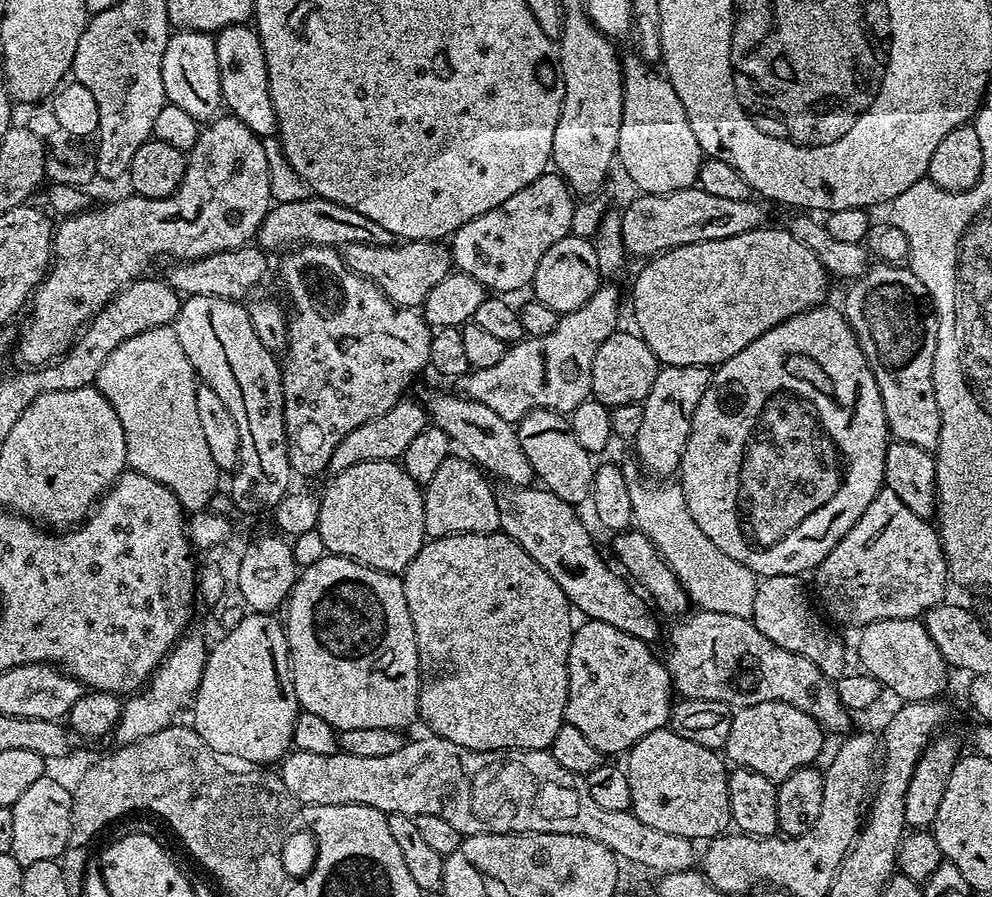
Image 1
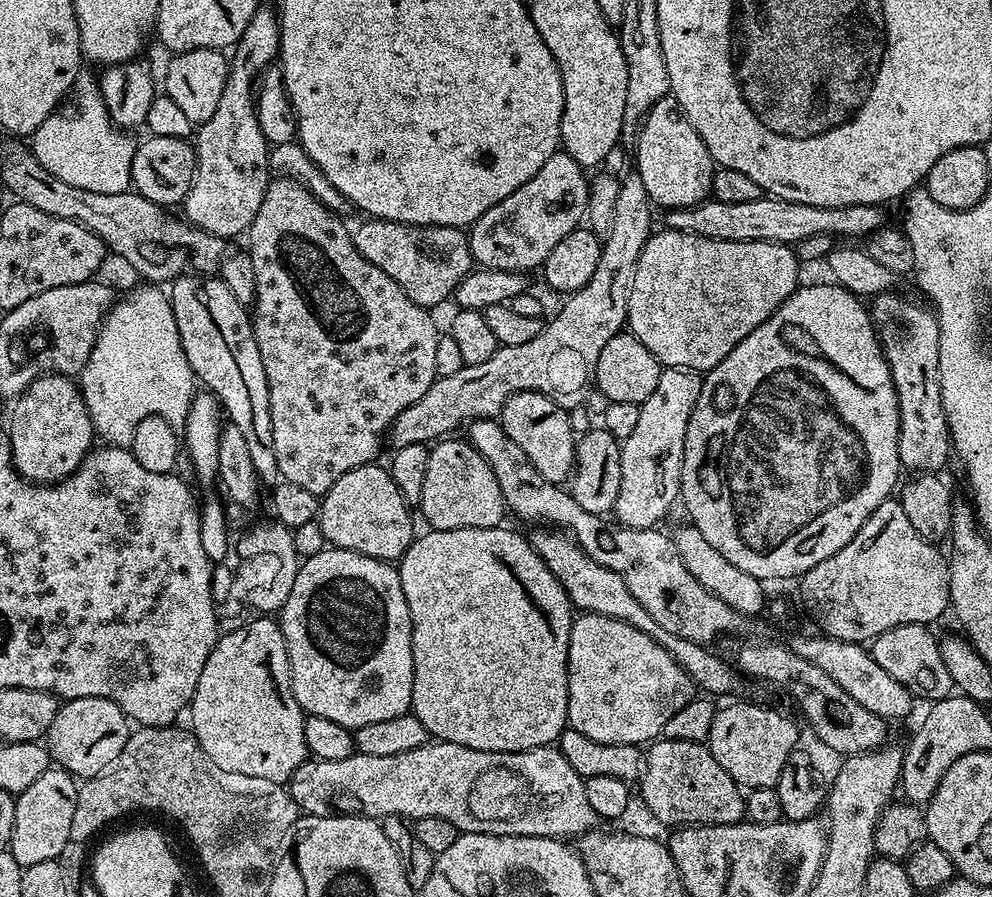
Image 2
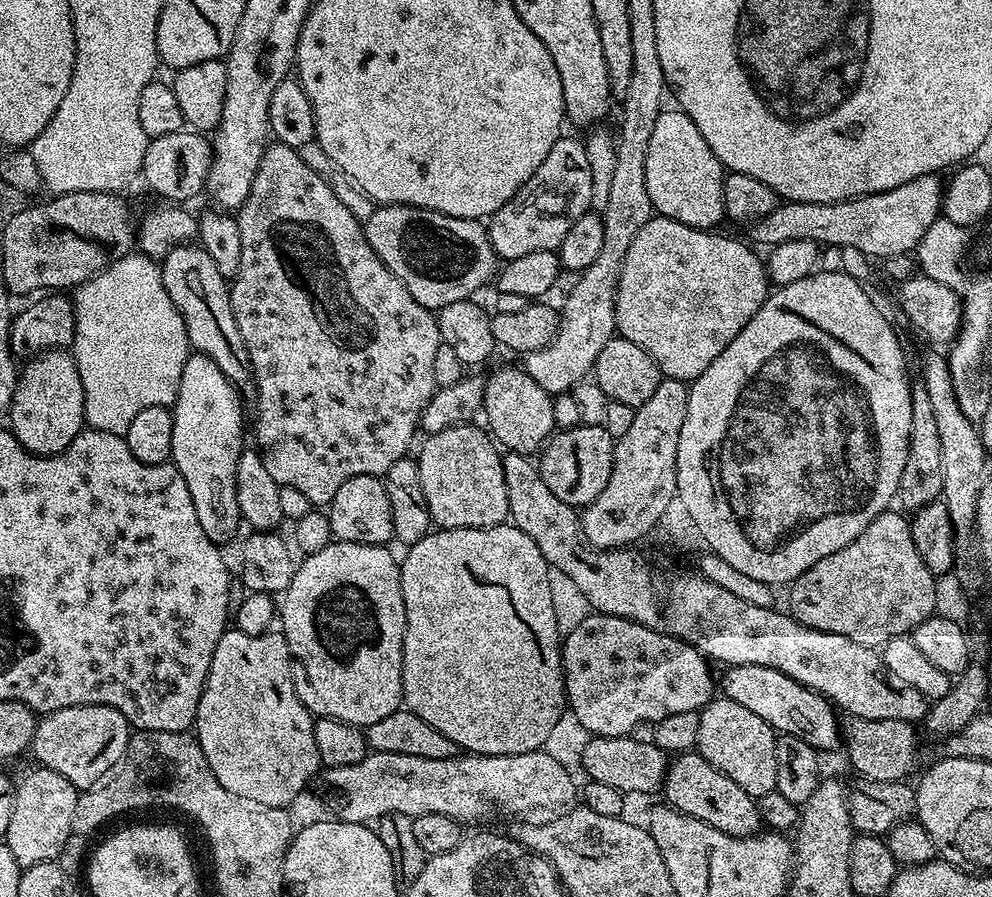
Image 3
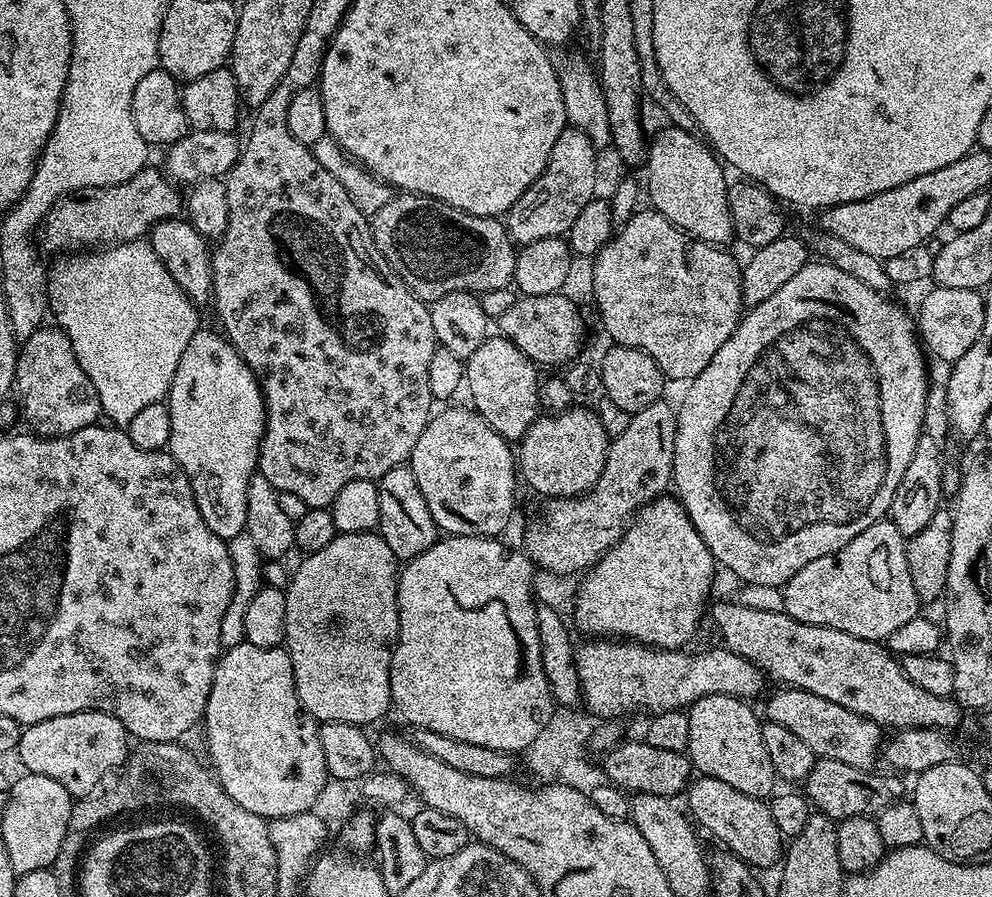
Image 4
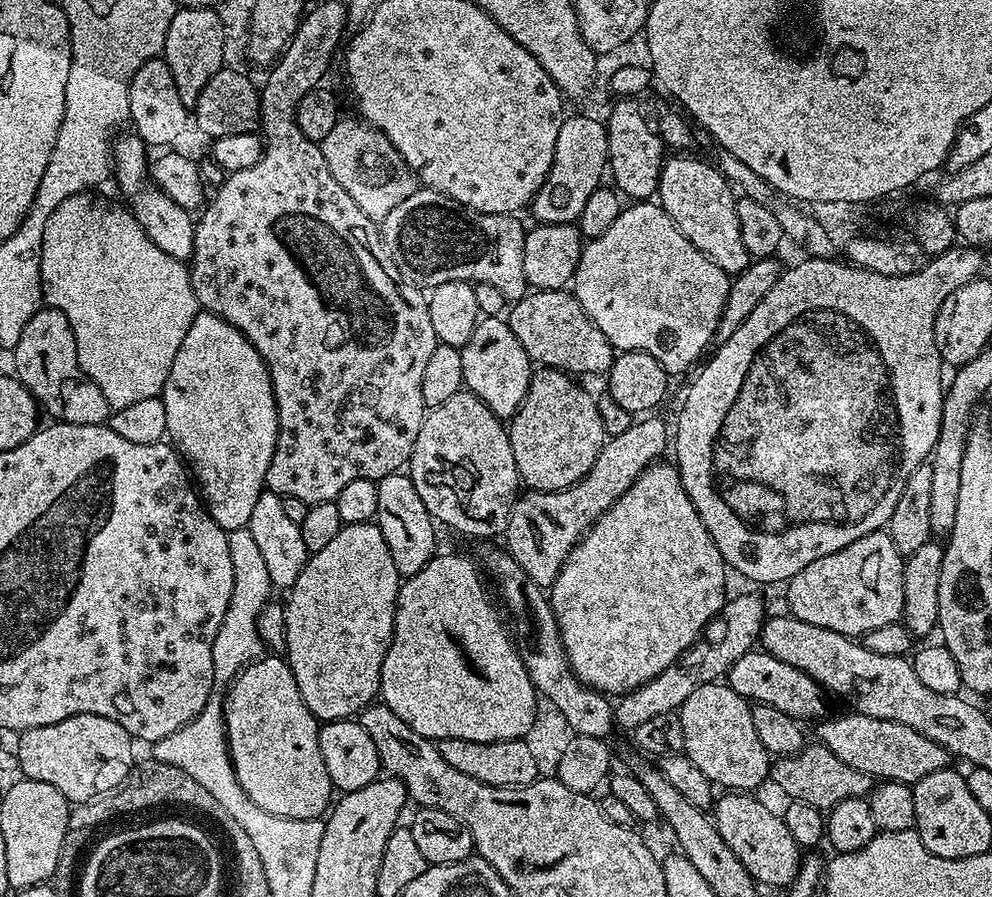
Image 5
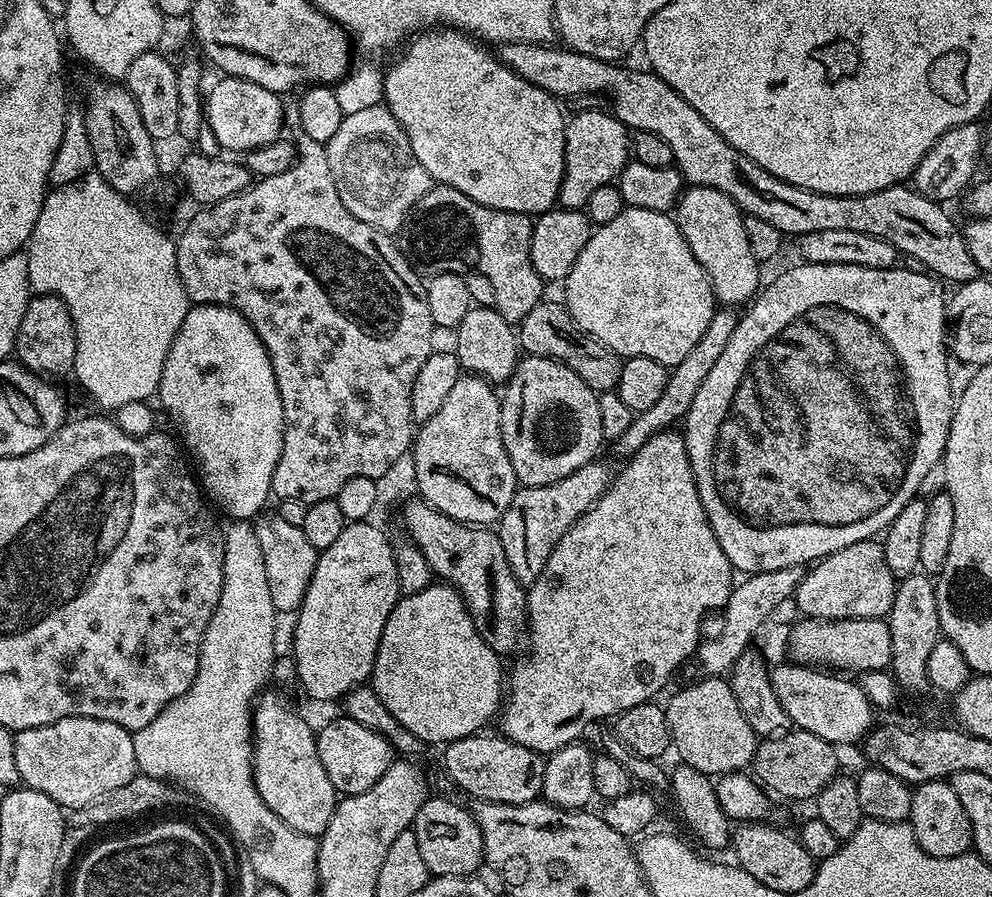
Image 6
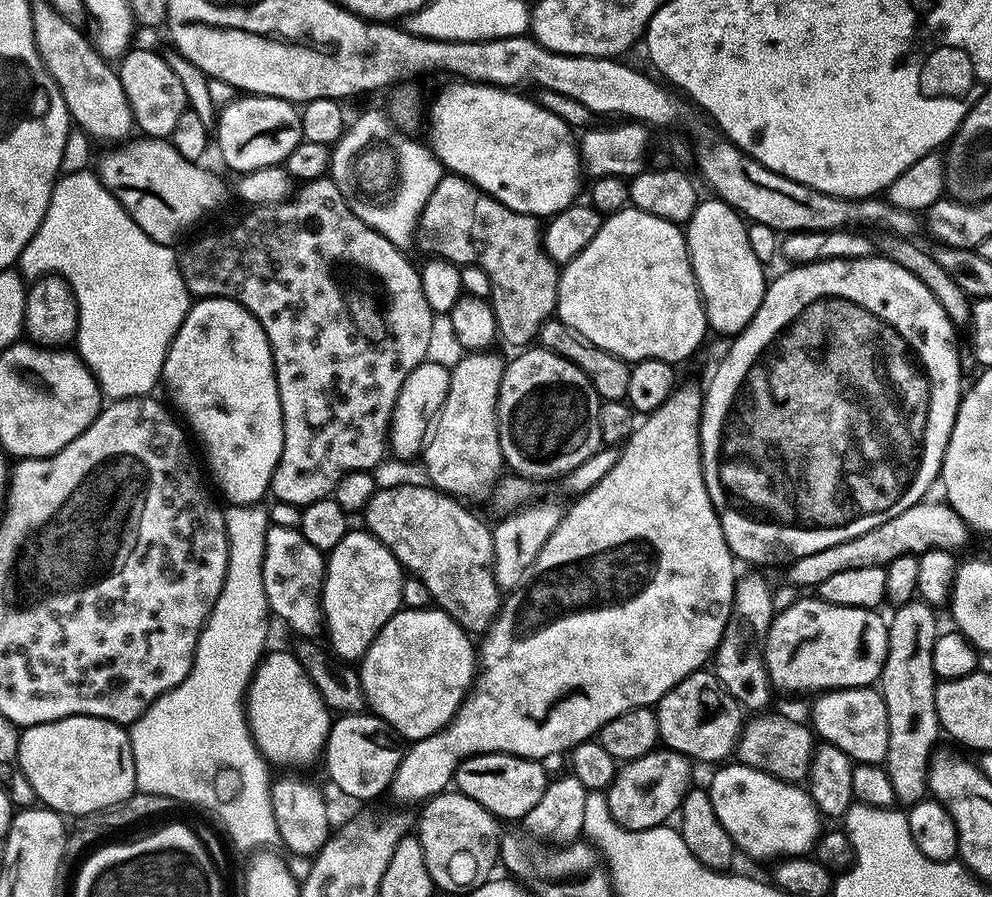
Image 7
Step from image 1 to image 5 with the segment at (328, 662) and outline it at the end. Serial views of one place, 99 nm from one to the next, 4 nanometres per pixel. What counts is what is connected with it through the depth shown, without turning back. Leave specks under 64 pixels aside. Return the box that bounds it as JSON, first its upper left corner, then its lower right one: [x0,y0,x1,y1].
[285,522,402,721]

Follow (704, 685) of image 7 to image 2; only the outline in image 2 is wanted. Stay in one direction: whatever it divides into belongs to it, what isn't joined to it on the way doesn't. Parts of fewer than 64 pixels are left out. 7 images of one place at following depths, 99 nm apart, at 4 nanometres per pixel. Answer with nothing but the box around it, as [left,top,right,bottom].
[707,702,800,790]

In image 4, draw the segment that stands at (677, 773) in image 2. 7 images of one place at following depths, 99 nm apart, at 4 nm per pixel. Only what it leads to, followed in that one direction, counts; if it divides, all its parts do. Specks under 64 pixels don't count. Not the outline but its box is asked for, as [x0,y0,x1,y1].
[686,776,782,869]

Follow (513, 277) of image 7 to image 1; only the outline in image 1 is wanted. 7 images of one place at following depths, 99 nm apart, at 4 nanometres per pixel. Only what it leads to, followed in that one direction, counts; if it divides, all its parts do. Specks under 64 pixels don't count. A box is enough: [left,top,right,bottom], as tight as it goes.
[342,238,453,309]

